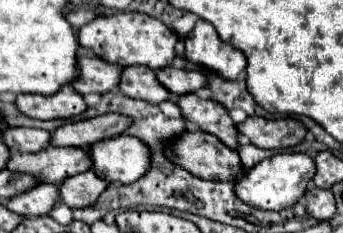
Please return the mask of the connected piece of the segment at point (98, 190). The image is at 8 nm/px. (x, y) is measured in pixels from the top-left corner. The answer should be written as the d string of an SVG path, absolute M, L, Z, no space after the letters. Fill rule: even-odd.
M93 170L71 176L61 184L61 200L71 208L87 208L97 202L109 182L95 176Z

